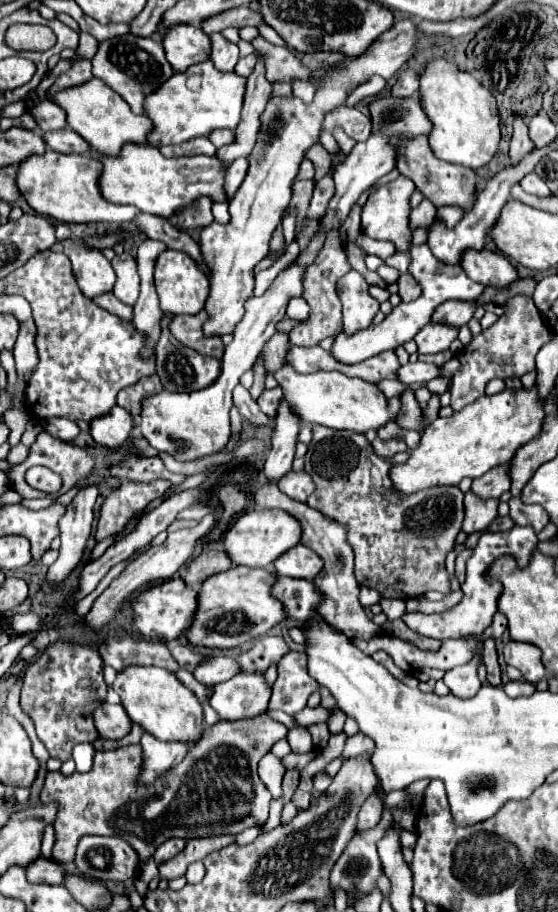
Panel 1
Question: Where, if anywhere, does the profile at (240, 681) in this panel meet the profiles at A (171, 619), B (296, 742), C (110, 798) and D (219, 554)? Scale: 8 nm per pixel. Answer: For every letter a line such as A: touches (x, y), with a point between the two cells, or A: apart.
A: apart
B: apart
C: touches (244, 718)
D: apart

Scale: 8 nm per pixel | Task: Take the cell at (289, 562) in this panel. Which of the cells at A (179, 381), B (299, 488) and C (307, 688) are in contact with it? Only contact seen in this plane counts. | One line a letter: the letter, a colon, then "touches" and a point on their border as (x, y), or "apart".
A: apart
B: apart
C: apart

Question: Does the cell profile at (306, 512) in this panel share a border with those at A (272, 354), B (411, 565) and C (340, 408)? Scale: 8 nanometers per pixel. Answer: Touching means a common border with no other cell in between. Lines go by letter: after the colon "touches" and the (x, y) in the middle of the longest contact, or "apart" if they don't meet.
A: apart
B: touches (345, 537)
C: apart

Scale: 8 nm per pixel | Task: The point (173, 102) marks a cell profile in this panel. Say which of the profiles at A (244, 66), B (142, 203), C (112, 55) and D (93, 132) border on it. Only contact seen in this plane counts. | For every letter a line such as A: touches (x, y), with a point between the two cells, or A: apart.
A: touches (239, 74)
B: touches (153, 145)
C: touches (152, 91)
D: touches (151, 126)

